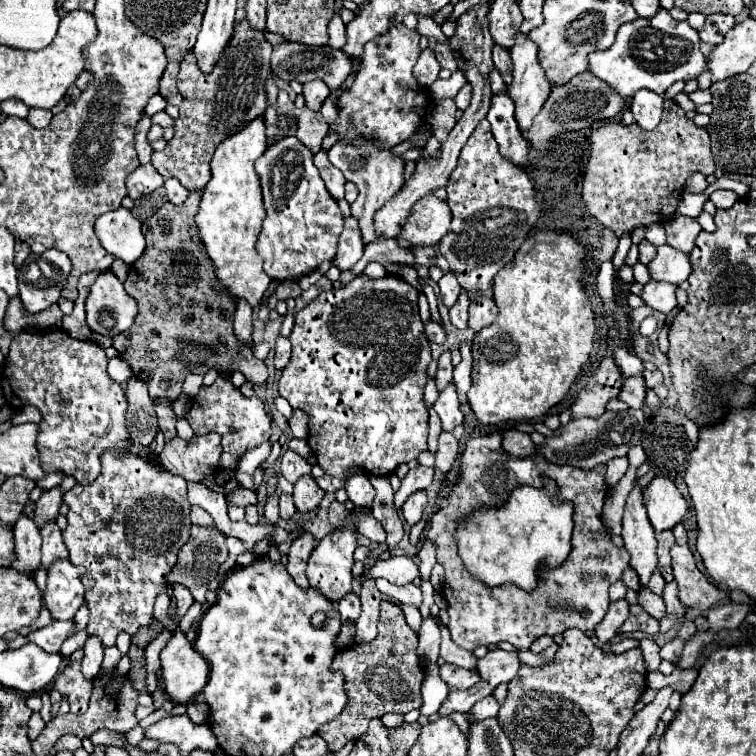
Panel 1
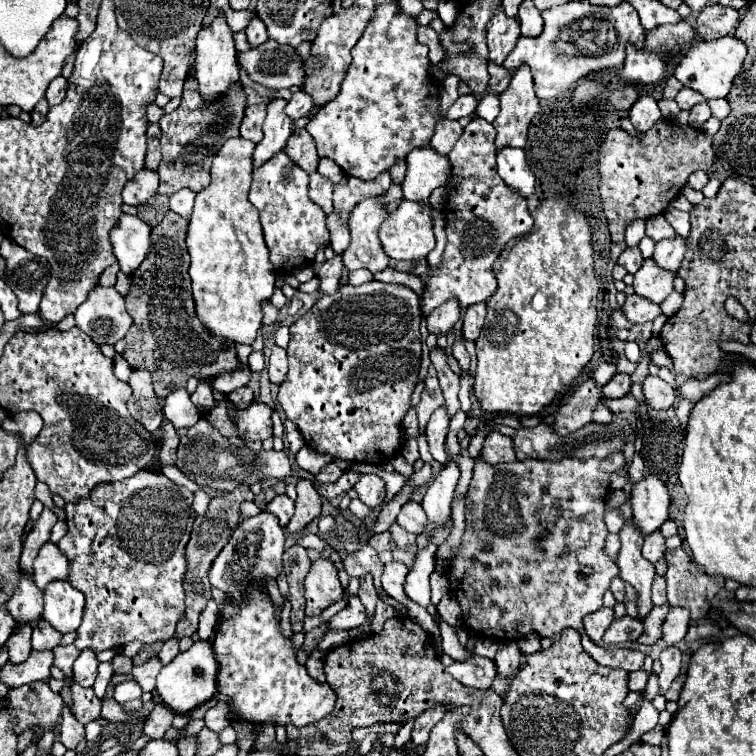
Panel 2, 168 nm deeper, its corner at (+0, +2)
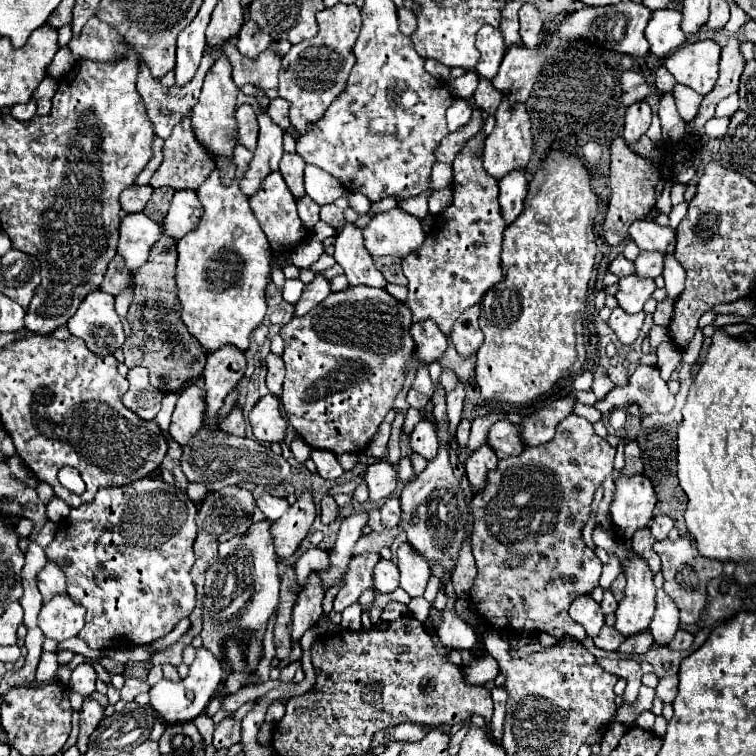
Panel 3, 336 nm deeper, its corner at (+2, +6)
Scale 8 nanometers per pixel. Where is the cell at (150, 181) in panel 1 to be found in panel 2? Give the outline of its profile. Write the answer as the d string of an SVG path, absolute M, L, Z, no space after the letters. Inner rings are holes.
M144 168L124 186L122 200L124 204L140 206L140 204L146 204L156 192L158 192L158 174Z

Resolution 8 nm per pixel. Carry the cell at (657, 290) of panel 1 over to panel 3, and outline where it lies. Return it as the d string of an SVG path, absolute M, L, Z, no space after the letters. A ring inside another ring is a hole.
M620 306L612 310L612 316L608 320L610 328L616 332L616 336L620 338L622 344L632 344L638 338L640 326L644 322L646 312L638 312L638 314L628 314L626 310L622 310Z

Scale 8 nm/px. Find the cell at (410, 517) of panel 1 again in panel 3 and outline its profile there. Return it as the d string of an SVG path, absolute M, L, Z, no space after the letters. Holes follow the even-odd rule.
M388 498L384 502L384 506L380 508L382 512L382 524L388 526L388 528L394 528L398 526L400 518L402 518L402 508L400 508L400 500L398 498Z

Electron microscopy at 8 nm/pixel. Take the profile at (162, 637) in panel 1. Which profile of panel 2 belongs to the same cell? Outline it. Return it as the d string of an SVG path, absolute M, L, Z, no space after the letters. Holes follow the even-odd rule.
M152 658L146 664L136 666L130 676L142 688L142 692L154 692L154 688L156 688L156 676L158 676L160 668L162 668L160 660L158 658Z

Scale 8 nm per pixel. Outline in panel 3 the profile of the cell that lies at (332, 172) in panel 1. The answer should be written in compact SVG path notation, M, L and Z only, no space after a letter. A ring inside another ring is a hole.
M302 196L298 198L298 216L302 218L302 222L306 222L308 230L314 228L314 224L320 220L320 204L316 204L310 196Z

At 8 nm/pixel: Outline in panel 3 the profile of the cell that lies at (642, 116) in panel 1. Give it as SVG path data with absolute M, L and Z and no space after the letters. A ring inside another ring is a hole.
M646 100L636 102L632 106L626 108L626 126L624 126L624 140L626 144L636 142L642 134L646 134L646 130L650 128L652 122L652 108Z

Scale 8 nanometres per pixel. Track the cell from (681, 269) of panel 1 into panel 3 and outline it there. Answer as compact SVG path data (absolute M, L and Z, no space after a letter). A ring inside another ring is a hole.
M636 274L620 278L618 284L620 284L620 290L616 292L618 306L624 308L630 314L640 312L644 308L644 302L656 290L654 278L642 278L642 276L636 276Z

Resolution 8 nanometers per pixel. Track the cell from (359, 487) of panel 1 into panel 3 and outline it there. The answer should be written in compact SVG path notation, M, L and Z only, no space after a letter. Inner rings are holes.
M374 462L364 474L364 482L368 486L372 502L386 500L396 488L396 470L392 464Z

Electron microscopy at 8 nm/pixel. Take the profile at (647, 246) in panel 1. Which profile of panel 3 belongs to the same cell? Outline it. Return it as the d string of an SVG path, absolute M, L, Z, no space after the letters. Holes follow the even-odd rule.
M618 254L616 256L616 260L610 264L610 268L608 268L610 272L614 272L616 276L630 276L630 274L634 274L634 262L632 260L628 260L624 254Z

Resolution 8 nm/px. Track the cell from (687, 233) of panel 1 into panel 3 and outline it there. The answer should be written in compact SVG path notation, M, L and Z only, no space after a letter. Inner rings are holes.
M640 252L640 256L634 260L636 264L636 274L646 276L646 278L656 278L664 270L664 260L666 252Z

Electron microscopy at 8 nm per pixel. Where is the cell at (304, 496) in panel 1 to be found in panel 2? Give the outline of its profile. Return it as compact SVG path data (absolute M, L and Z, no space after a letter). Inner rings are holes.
M298 480L296 482L298 498L296 498L296 512L290 518L290 524L286 526L288 532L296 534L300 532L306 524L310 524L314 518L320 516L320 494L316 492L314 484L310 480Z

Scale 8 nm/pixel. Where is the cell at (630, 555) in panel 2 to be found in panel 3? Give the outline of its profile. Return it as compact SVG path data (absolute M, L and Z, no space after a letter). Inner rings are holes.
M628 546L628 556L622 560L624 574L628 578L626 584L626 596L618 604L616 610L616 628L624 636L634 636L650 626L650 616L654 614L654 596L656 588L652 584L654 574L650 572L650 566L642 556L638 556Z

